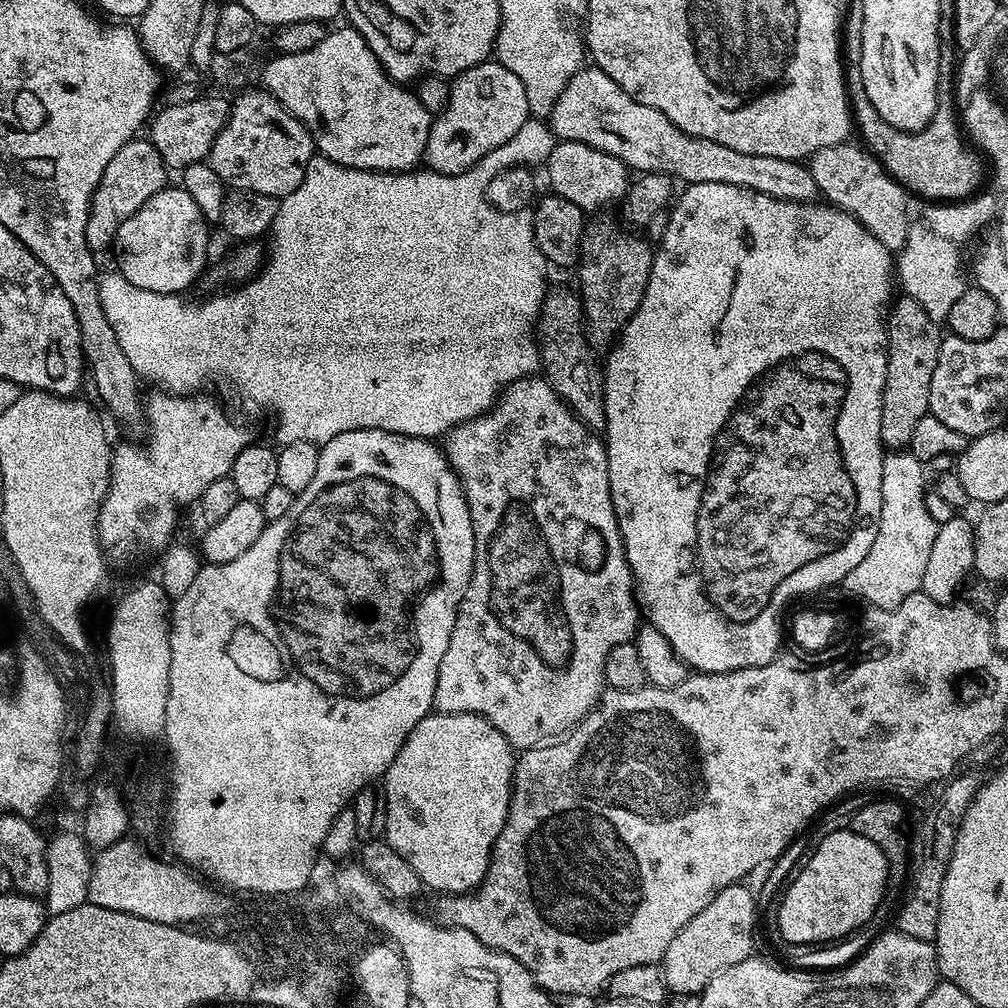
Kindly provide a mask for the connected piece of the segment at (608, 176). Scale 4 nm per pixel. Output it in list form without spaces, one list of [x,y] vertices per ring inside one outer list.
[[[561,140],[548,156],[546,165],[548,184],[553,193],[561,196],[566,202],[574,202],[586,214],[596,214],[599,208],[607,204],[623,201],[630,187],[630,170],[618,158],[606,154],[602,150],[594,150],[594,146],[586,146],[582,142]]]

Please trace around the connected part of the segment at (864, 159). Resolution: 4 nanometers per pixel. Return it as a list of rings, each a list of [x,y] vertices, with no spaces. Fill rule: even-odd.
[[[852,143],[826,146],[826,150],[818,150],[809,156],[806,163],[810,175],[814,177],[820,196],[827,203],[862,222],[862,226],[866,226],[866,230],[870,230],[870,234],[874,234],[874,238],[878,238],[878,242],[882,242],[888,252],[896,254],[906,242],[910,225],[909,193],[904,191],[904,187],[879,164],[867,148]]]

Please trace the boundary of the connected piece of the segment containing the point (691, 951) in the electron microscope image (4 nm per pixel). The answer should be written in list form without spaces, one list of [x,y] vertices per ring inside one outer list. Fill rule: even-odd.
[[[743,883],[726,886],[712,899],[710,906],[702,910],[702,914],[694,914],[694,918],[674,934],[674,942],[670,942],[662,961],[664,982],[669,993],[699,994],[714,974],[753,955],[752,935],[758,925],[758,900],[753,889],[751,892],[744,887]]]

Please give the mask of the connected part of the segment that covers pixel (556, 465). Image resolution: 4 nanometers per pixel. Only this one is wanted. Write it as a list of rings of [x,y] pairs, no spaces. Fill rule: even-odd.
[[[536,374],[506,385],[487,412],[453,426],[442,442],[444,457],[448,459],[452,471],[460,477],[460,486],[464,489],[464,497],[470,510],[474,526],[474,570],[467,597],[458,606],[458,614],[454,618],[454,634],[450,634],[450,646],[446,646],[442,666],[438,666],[434,708],[436,712],[474,714],[486,718],[504,735],[513,749],[539,748],[541,744],[563,737],[596,707],[600,693],[606,688],[604,663],[610,650],[614,650],[614,646],[619,644],[629,643],[642,624],[642,612],[634,591],[632,571],[626,562],[622,534],[610,498],[608,450],[605,441],[566,407],[564,399],[548,385],[547,380]]]

